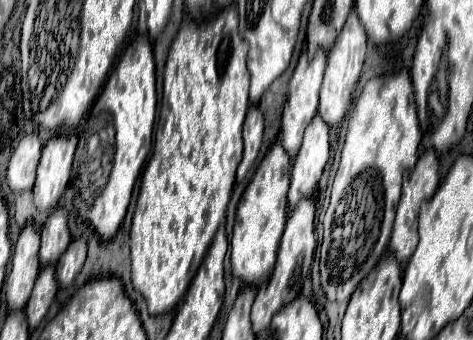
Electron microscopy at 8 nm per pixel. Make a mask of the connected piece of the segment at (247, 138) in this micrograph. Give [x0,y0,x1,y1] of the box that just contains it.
[236,105,264,181]

